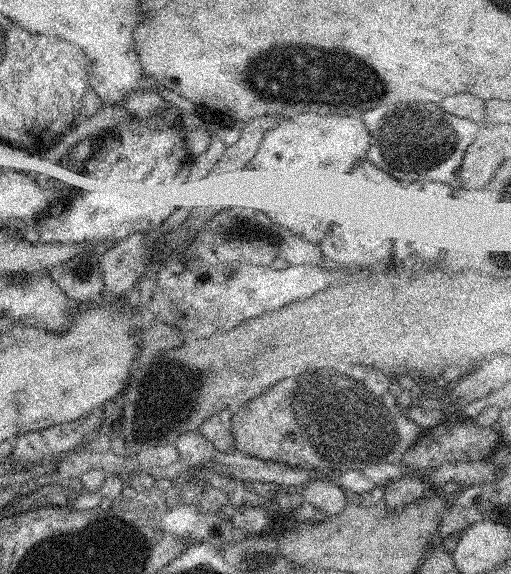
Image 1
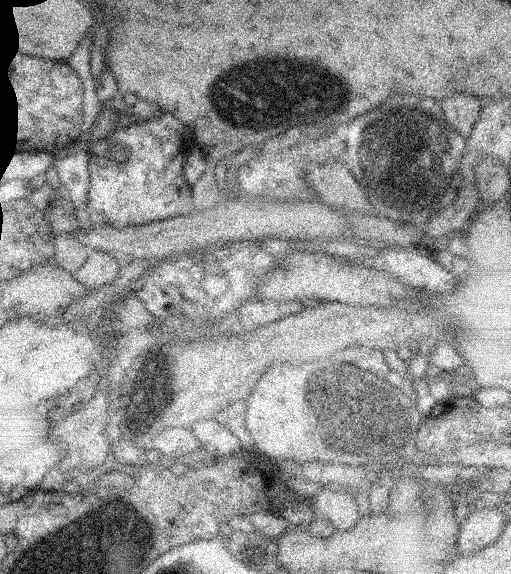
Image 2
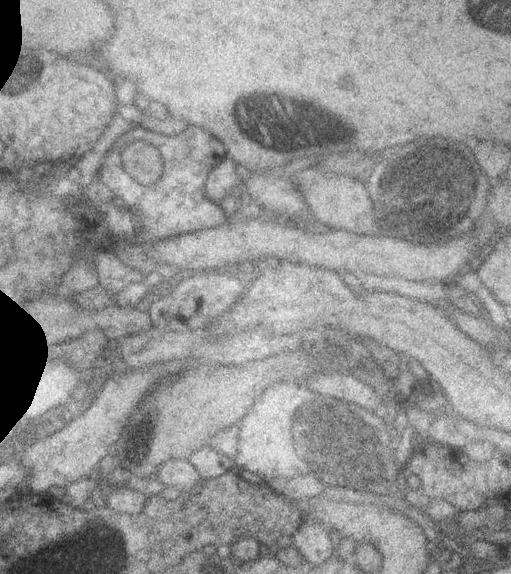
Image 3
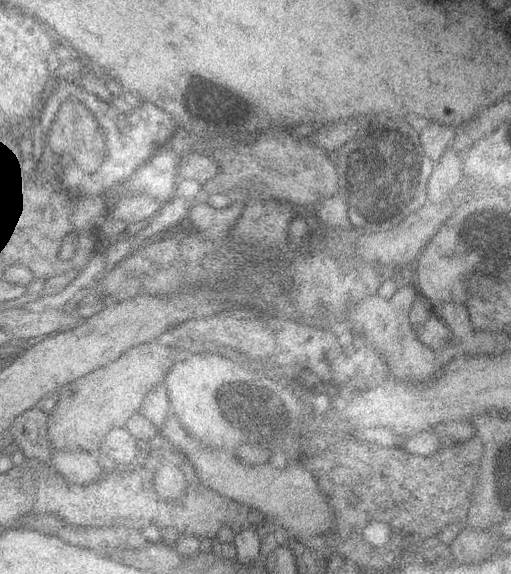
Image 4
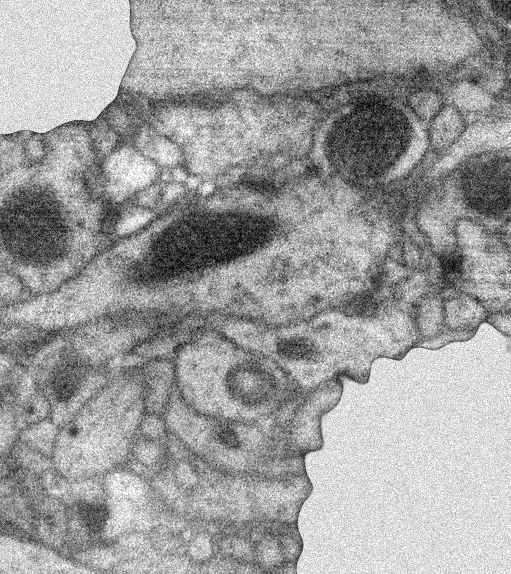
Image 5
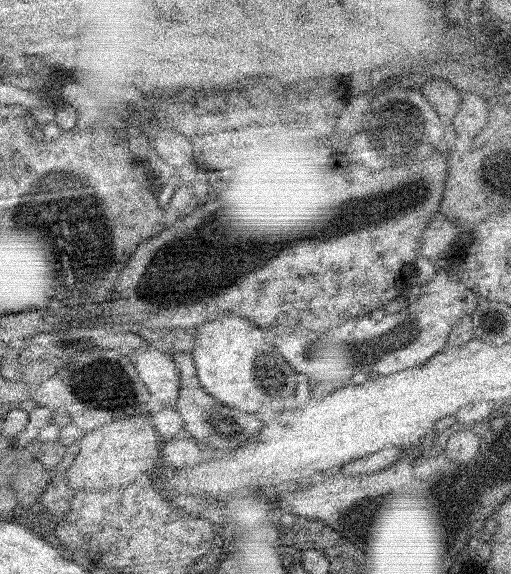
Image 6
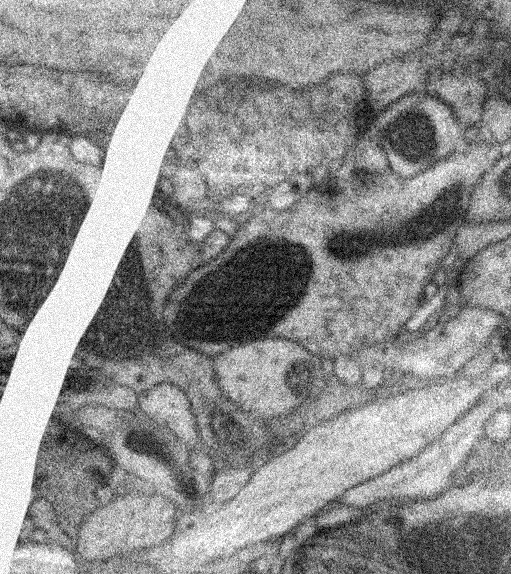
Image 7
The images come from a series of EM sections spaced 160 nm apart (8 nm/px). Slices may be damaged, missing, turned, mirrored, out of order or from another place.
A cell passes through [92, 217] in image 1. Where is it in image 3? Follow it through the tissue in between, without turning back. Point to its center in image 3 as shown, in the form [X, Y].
[178, 204]

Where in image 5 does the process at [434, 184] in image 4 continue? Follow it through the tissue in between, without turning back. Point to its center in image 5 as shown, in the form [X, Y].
[448, 127]

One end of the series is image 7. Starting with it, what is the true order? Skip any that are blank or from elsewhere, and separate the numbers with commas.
7, 6, 5, 4, 3, 2, 1

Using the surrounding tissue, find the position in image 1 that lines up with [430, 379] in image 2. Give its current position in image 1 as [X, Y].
[419, 394]

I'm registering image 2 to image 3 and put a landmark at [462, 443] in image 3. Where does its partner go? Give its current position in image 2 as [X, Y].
[472, 398]

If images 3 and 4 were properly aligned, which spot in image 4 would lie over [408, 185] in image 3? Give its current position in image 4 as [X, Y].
[366, 172]

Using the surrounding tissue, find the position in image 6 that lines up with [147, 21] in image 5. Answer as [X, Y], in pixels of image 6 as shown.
[170, 22]

